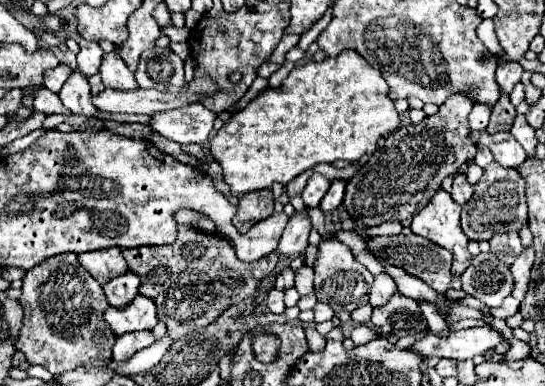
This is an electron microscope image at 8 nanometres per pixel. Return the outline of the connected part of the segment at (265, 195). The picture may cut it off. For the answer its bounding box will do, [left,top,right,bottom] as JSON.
[233,190,273,234]

